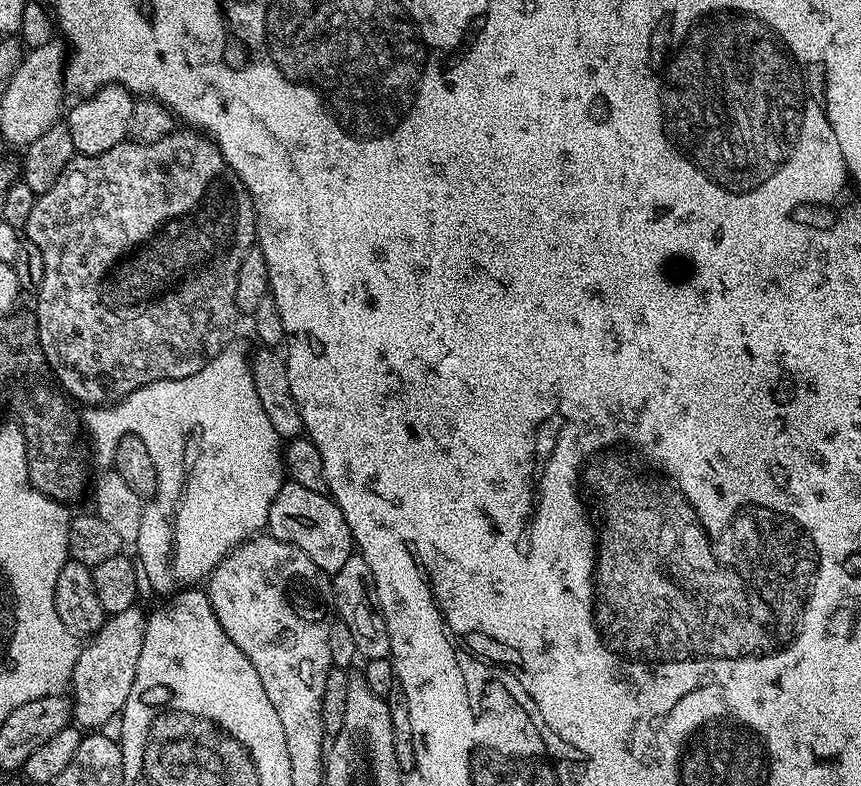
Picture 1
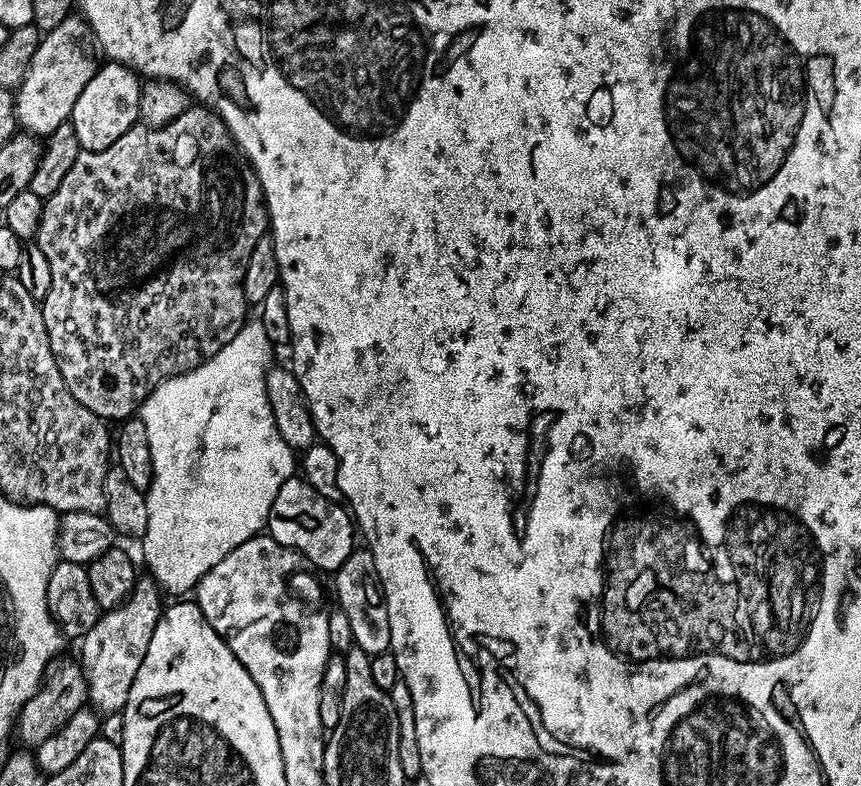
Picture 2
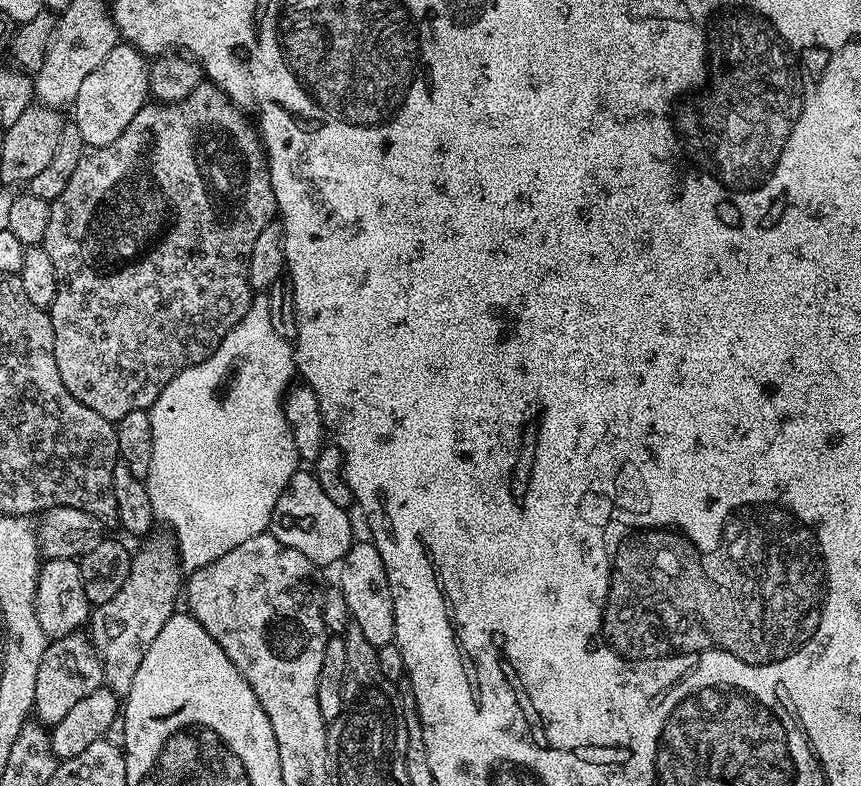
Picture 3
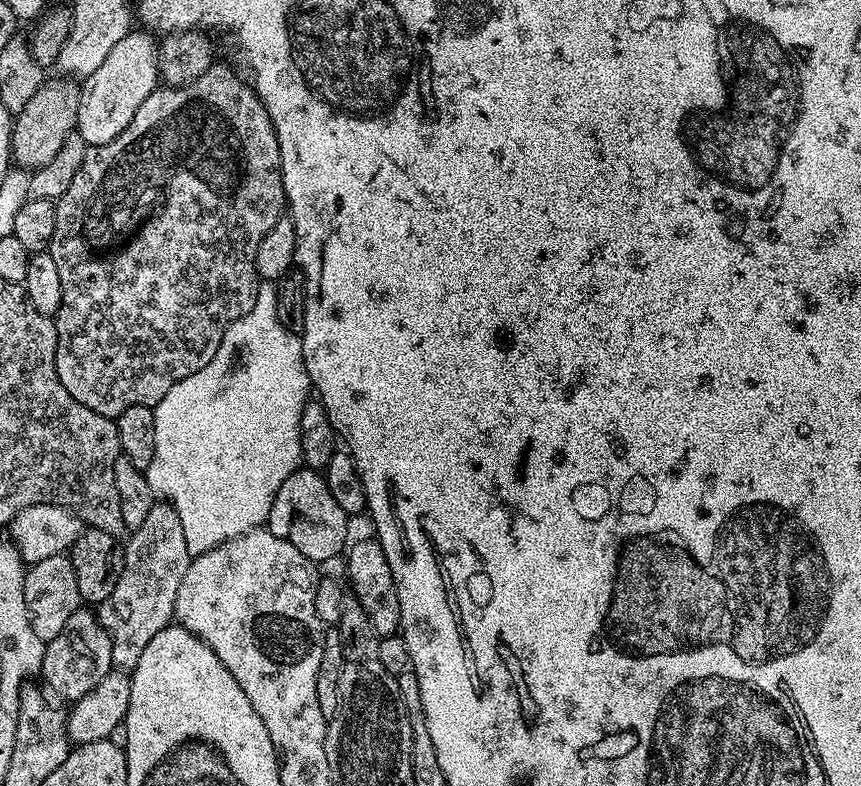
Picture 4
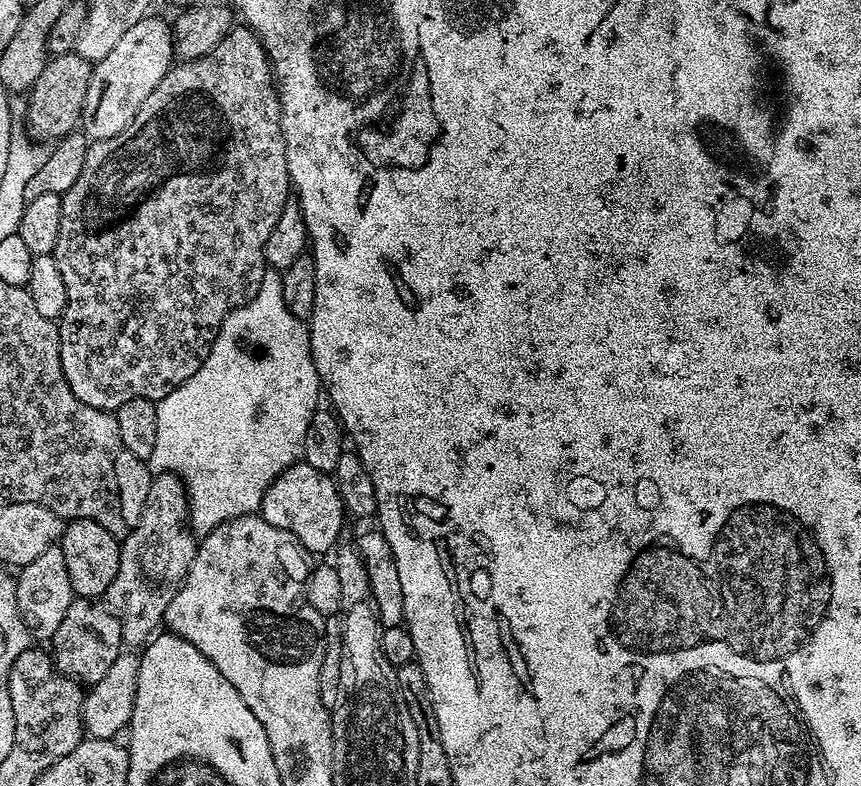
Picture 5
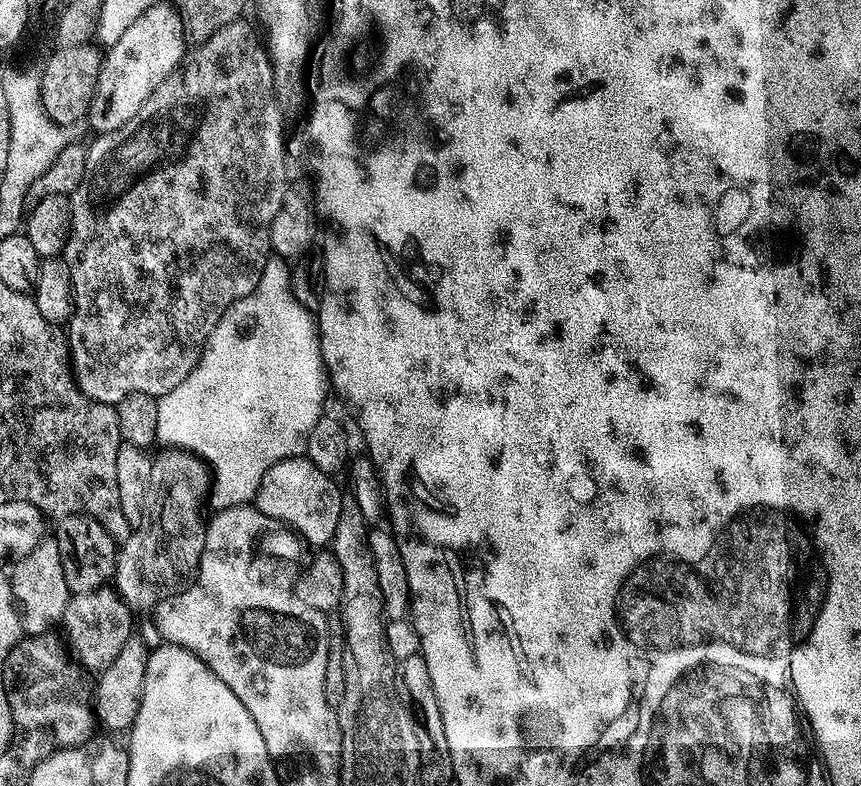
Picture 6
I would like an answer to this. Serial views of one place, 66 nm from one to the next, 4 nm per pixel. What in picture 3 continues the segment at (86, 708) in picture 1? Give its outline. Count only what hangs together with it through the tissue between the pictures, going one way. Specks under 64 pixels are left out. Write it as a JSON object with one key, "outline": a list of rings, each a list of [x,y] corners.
{"outline":[[[149,535],[141,543],[145,544],[134,552],[130,574],[126,574],[122,590],[118,590],[110,602],[97,604],[90,612],[90,639],[102,662],[104,684],[120,698],[127,697],[134,674],[138,674],[138,666],[142,666],[142,658],[146,658],[146,650],[150,650],[162,626],[166,626],[168,619],[177,611],[176,595],[182,592],[182,572],[174,566],[178,553],[173,537],[156,535]]]}

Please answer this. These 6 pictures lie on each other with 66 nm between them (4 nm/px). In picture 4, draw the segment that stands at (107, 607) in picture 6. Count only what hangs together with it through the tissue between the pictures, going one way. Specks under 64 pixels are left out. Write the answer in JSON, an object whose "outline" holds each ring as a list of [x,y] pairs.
{"outline":[[[81,610],[70,614],[58,638],[43,645],[39,675],[48,683],[49,693],[57,692],[67,702],[75,702],[90,694],[90,690],[94,690],[113,668],[110,634],[100,625],[95,611]]]}

